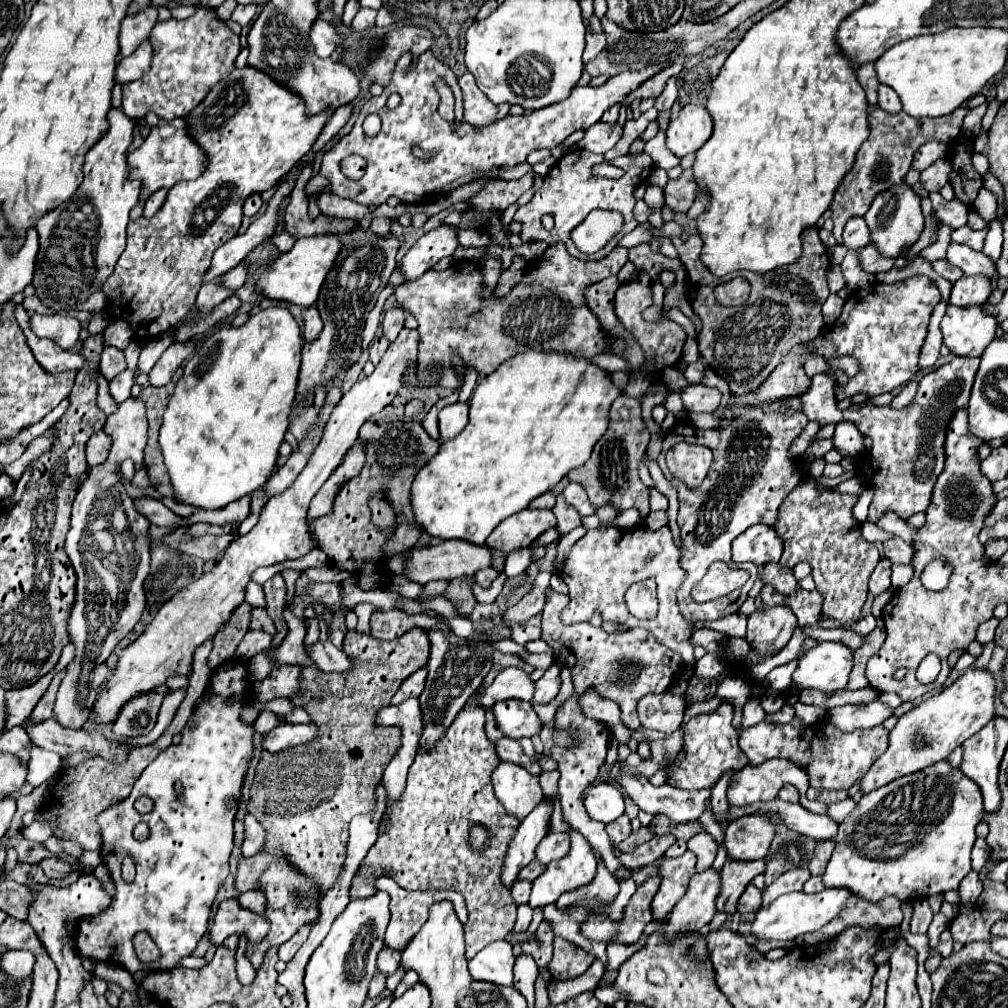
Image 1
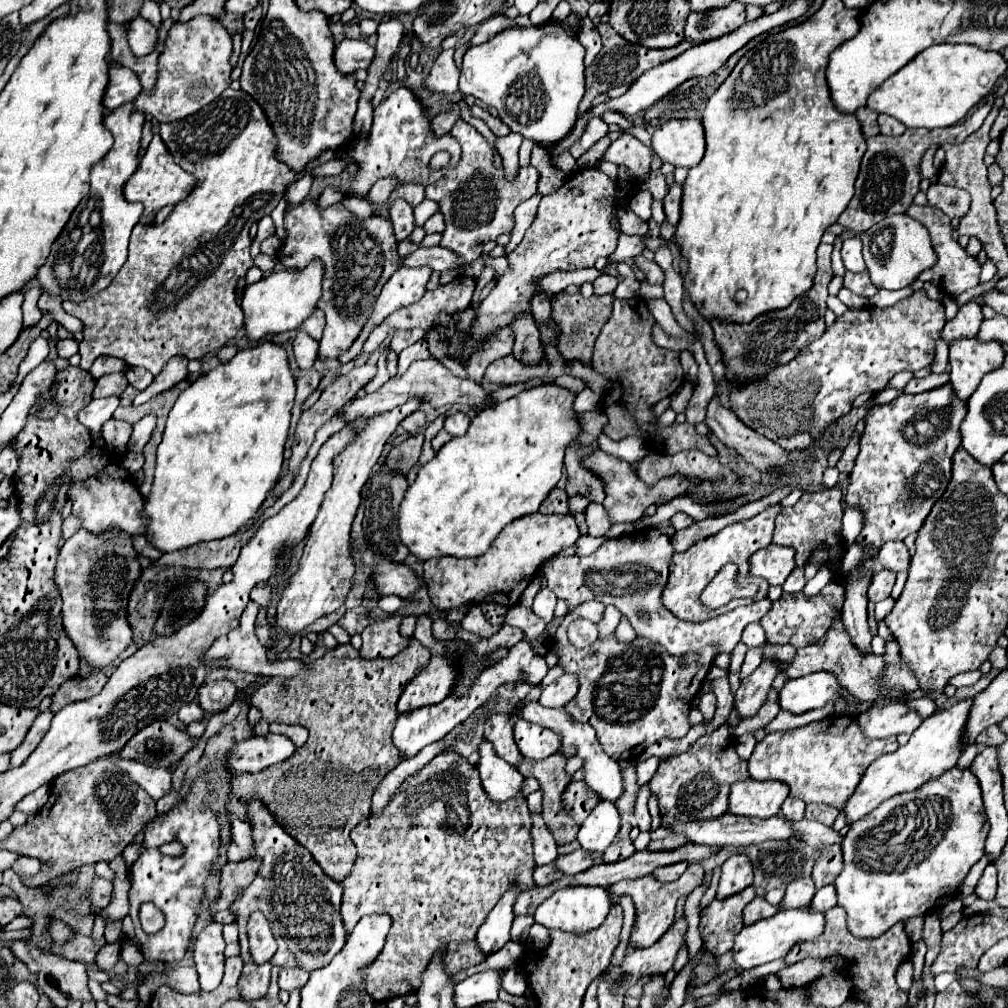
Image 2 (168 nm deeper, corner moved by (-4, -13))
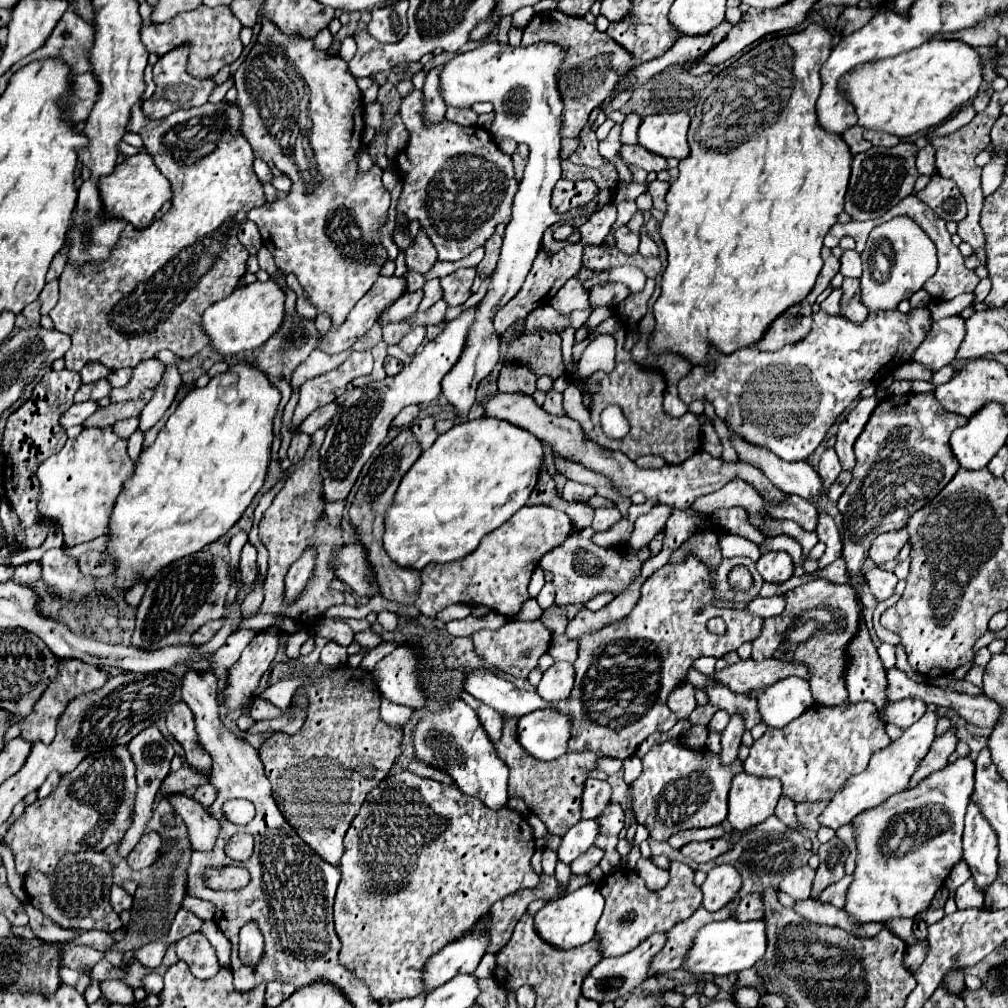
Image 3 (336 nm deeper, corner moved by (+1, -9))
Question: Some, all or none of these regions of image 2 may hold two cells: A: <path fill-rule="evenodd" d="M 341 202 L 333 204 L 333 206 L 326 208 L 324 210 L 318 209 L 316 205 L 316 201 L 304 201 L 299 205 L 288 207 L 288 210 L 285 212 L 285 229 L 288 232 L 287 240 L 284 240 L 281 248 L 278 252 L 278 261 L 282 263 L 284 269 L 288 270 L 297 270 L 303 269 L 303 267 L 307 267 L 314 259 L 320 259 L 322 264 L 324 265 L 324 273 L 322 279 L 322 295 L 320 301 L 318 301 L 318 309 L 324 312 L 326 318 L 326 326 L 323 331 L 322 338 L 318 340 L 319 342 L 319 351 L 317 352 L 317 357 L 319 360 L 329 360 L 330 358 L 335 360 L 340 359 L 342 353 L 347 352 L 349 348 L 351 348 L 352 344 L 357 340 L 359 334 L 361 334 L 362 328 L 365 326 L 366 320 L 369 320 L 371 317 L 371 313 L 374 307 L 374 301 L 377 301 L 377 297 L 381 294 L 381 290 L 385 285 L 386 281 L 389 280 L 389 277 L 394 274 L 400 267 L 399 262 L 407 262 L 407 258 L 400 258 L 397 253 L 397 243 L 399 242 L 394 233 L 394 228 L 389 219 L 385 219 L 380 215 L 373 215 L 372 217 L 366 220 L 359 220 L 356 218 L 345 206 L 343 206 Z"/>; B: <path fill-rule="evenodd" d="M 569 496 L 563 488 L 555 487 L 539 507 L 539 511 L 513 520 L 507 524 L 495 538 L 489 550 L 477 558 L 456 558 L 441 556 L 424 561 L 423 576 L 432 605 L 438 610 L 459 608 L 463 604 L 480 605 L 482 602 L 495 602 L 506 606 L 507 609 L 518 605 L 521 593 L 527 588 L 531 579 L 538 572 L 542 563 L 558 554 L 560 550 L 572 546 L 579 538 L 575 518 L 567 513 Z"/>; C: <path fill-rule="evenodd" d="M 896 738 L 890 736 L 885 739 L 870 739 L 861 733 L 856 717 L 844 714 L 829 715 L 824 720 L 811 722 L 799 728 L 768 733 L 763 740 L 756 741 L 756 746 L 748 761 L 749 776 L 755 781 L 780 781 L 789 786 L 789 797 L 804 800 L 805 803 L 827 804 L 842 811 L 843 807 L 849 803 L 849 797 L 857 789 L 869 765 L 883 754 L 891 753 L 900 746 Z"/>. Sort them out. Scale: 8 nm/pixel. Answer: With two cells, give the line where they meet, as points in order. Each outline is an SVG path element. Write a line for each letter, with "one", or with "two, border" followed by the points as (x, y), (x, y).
A: one
B: two, border (538, 512), (553, 513), (567, 514)
C: one

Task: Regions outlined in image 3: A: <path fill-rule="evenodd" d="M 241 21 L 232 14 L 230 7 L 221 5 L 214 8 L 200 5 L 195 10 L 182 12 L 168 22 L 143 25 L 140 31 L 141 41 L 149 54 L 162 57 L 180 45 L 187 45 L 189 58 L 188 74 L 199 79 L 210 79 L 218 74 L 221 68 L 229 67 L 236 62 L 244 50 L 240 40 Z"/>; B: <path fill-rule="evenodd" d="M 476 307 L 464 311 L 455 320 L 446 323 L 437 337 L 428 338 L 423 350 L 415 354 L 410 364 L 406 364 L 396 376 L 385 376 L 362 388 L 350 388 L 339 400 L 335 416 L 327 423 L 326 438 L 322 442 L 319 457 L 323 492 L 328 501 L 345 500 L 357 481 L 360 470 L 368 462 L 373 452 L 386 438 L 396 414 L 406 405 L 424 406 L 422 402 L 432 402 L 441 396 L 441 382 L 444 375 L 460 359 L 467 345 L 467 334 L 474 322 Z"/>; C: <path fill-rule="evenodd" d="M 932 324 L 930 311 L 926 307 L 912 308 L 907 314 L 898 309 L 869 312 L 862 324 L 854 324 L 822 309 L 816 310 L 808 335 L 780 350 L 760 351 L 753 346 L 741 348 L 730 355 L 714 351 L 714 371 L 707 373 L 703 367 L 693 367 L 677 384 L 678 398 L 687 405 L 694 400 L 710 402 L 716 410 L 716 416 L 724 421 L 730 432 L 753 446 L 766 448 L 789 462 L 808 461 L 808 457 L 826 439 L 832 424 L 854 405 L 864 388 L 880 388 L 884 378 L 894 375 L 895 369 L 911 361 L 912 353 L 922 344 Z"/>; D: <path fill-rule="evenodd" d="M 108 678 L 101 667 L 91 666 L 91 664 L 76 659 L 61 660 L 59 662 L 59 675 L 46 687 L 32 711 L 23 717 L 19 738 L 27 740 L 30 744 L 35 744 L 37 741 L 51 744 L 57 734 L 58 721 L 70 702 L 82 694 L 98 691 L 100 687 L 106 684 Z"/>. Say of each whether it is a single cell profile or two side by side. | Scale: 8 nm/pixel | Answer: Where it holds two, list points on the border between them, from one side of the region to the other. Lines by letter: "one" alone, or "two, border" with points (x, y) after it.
A: one
B: one
C: one
D: one

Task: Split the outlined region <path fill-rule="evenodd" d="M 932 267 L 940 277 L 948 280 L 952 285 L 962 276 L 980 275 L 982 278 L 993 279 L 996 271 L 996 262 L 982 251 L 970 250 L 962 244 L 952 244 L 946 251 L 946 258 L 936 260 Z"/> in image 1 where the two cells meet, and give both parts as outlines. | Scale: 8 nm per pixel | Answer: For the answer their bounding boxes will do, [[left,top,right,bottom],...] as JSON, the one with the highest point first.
[[946,244,996,279],[932,258,963,285]]

